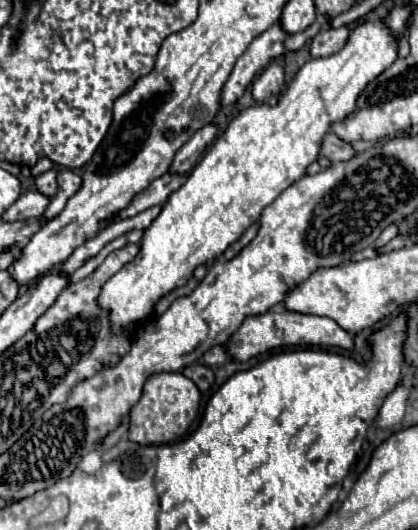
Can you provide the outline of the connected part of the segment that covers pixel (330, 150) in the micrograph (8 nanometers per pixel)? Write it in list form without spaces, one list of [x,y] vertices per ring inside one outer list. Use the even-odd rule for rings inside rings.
[[[329,132],[323,140],[321,146],[321,156],[329,158],[331,162],[347,162],[349,158],[353,158],[357,152],[353,150],[353,146],[349,142],[341,142],[341,138],[337,138],[333,132]]]

